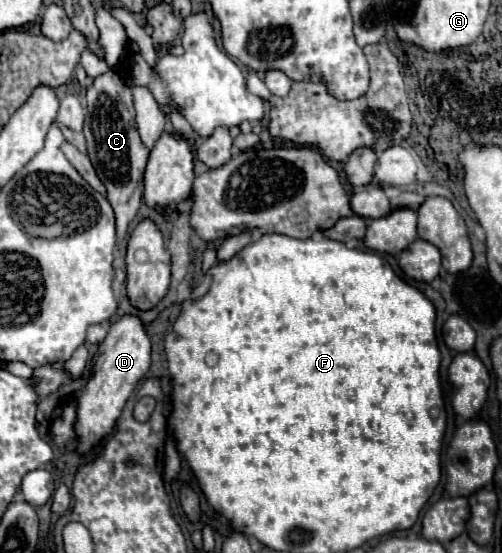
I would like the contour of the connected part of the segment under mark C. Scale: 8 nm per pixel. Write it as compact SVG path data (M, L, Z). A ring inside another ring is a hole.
M108 71L94 79L94 83L86 89L86 109L88 117L84 121L84 135L88 143L88 157L106 187L106 199L110 201L116 213L116 235L118 243L126 237L130 223L134 221L138 207L142 203L142 175L148 163L148 149L142 143L136 119L134 119L134 103L132 103L132 89L126 81L116 73Z

